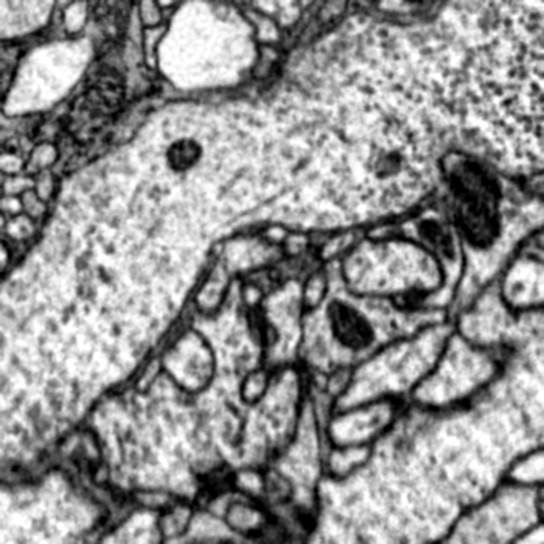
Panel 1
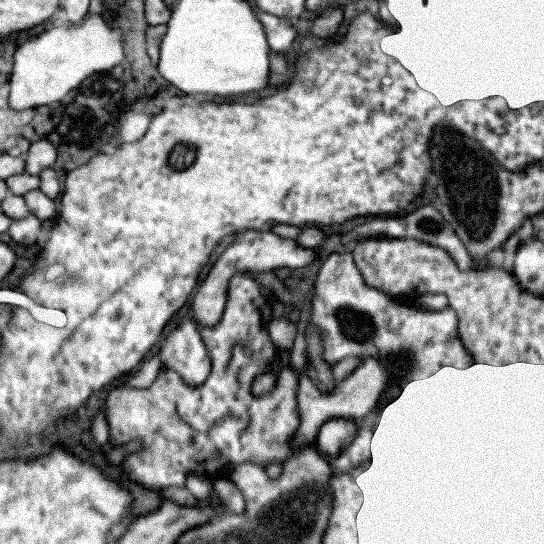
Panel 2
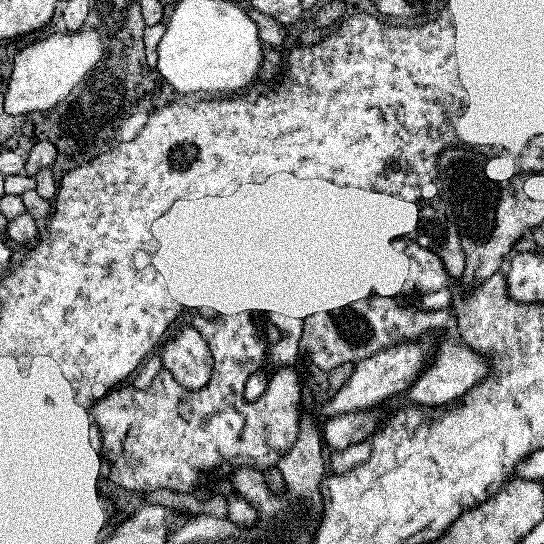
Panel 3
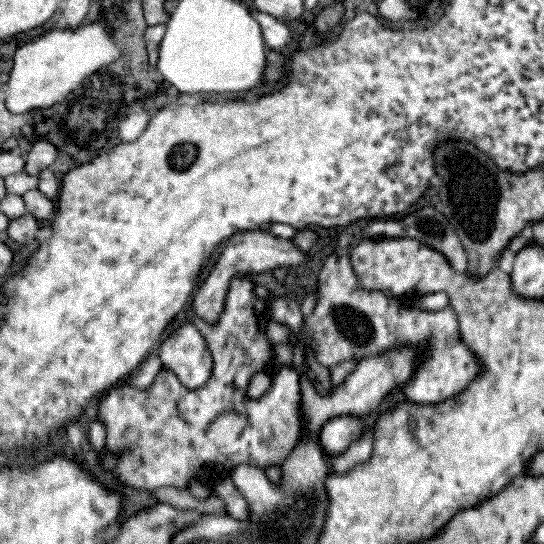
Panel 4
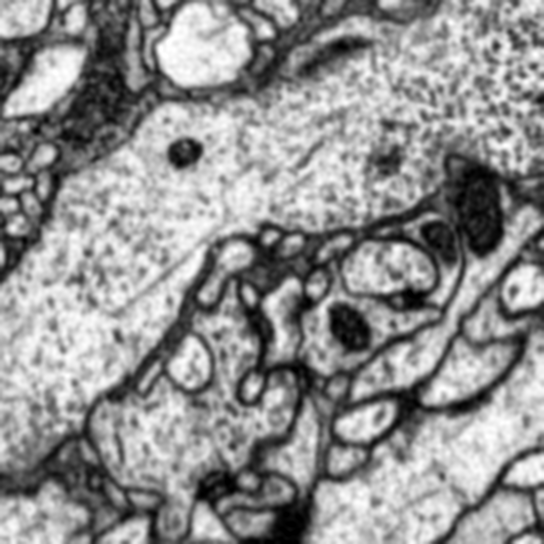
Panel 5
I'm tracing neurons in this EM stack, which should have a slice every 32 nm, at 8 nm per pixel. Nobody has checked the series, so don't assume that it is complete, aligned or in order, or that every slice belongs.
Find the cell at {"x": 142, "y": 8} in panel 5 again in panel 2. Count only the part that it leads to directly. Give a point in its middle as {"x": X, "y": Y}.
{"x": 157, "y": 13}

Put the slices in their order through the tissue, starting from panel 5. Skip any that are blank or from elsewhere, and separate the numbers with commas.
5, 1, 3, 4, 2

